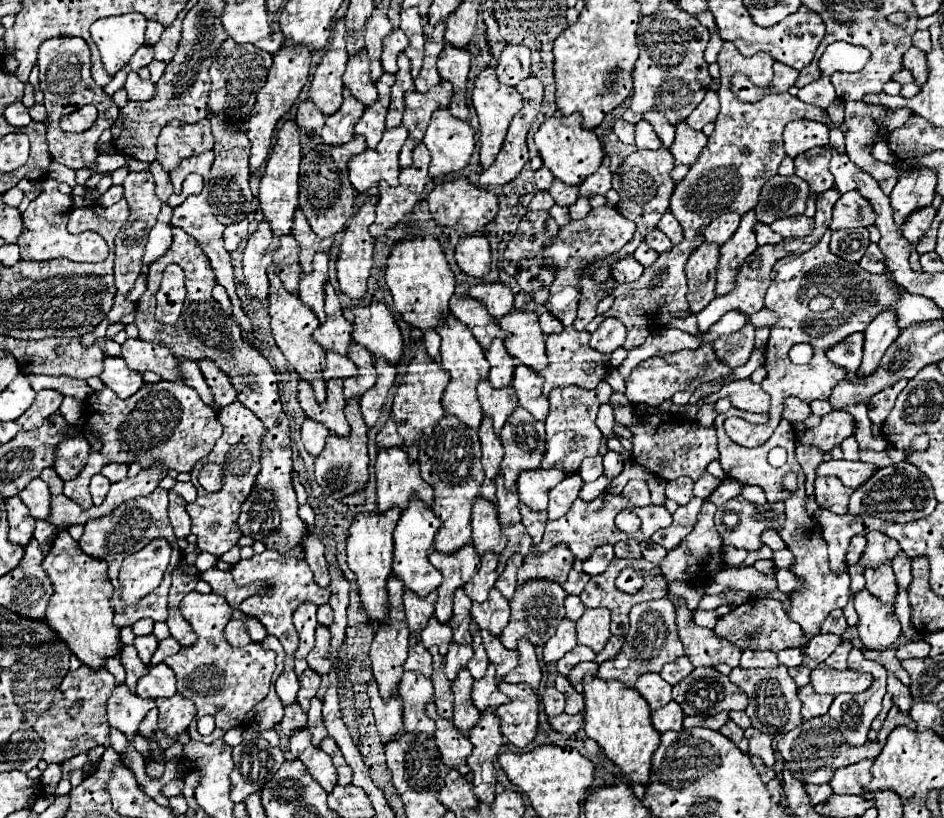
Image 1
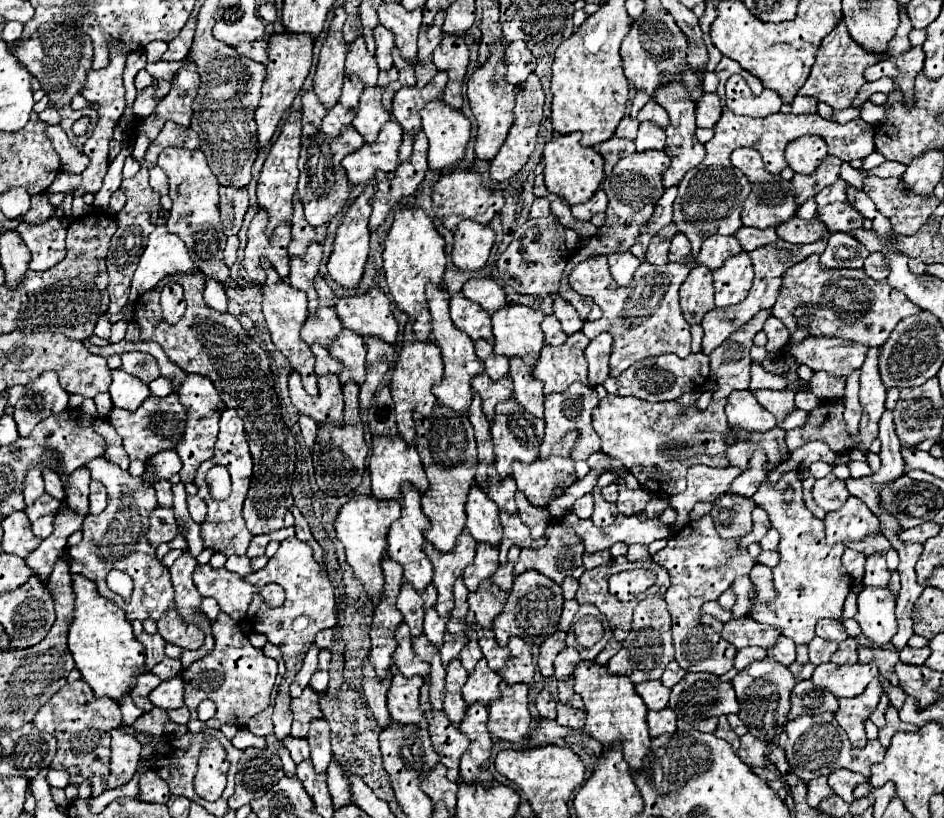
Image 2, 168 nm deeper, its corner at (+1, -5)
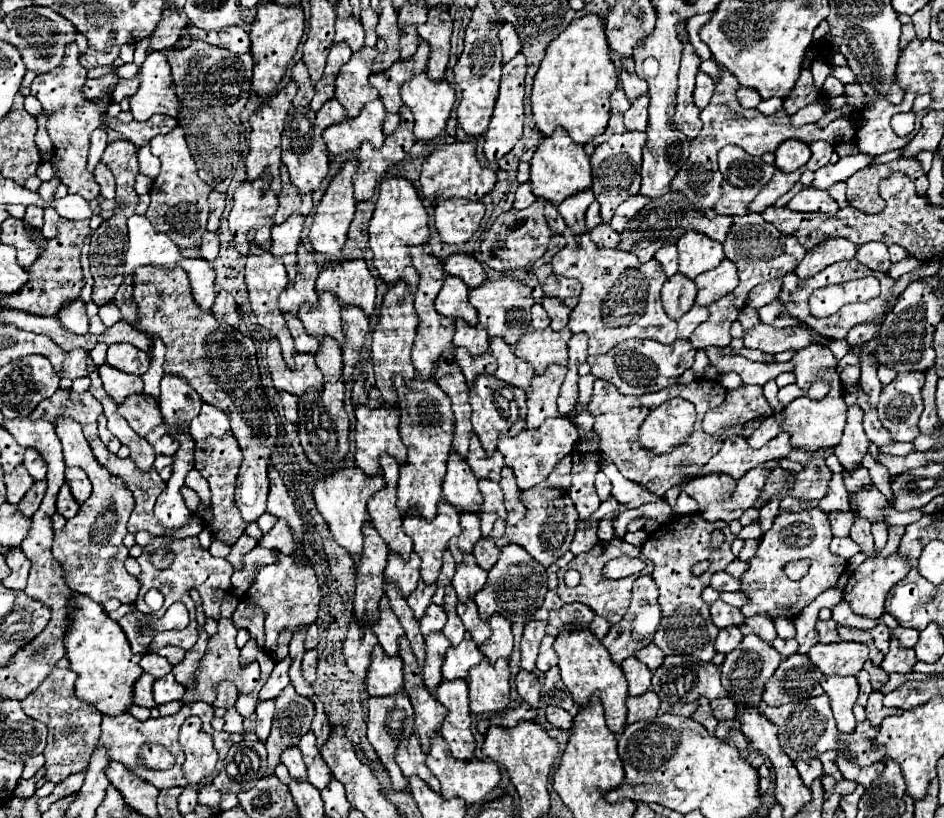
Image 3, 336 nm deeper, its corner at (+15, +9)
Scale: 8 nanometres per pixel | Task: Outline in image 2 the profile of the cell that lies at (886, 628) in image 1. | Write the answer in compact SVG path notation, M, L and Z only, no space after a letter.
M864 588L858 594L858 614L856 622L862 628L862 634L876 644L888 644L896 632L894 616L896 596L888 588Z

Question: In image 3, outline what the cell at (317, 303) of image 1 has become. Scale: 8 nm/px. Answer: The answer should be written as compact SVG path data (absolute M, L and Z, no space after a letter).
M292 214L284 224L272 228L272 256L280 258L288 270L288 278L294 280L298 274L296 268L296 248L300 244L304 218L300 214Z

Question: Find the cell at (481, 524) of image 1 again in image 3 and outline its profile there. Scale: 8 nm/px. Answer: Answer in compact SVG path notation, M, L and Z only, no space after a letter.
M456 452L448 458L448 472L442 484L442 498L452 504L458 512L480 512L482 494L478 490L478 480L472 474L468 462Z

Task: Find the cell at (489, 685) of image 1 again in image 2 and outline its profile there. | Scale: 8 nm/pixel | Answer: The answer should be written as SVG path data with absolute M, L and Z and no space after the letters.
M482 658L474 672L468 674L466 684L462 686L462 698L466 704L472 702L482 702L482 704L490 704L490 700L496 700L500 696L498 684L500 684L500 676L496 672L492 672L486 664L486 658Z

